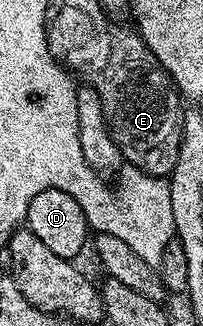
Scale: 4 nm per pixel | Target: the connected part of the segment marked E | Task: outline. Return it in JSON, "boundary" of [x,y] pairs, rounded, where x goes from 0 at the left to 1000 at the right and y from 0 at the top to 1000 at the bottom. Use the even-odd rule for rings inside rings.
{"boundary":[[[567,58],[547,67],[512,61],[522,110],[532,110],[532,166],[493,209],[473,215],[404,215],[389,209],[369,230],[399,248],[443,239],[443,264],[483,288],[512,340],[512,371],[532,377],[532,399],[552,408],[562,436],[591,451],[591,475],[655,515],[695,515],[734,540],[842,543],[857,509],[877,497],[887,439],[906,420],[906,374],[916,340],[887,316],[897,298],[847,236],[808,218],[778,178],[714,141],[704,117],[665,95],[591,98],[586,71]]]}

